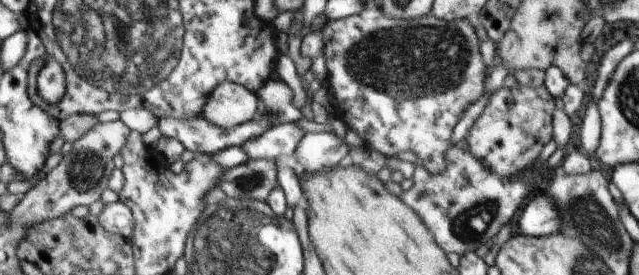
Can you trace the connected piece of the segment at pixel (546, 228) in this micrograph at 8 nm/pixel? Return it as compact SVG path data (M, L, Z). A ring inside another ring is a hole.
M545 193L529 200L518 219L519 234L541 237L560 231L560 215Z

